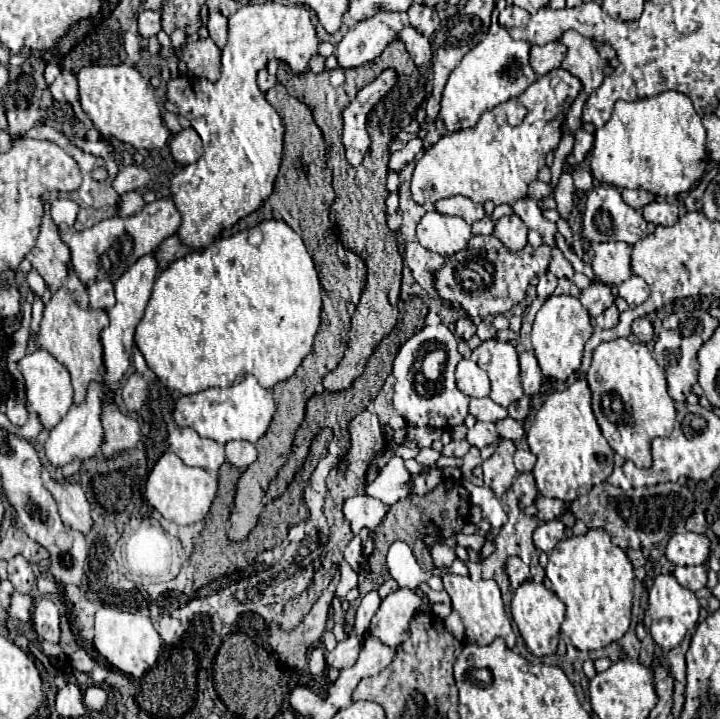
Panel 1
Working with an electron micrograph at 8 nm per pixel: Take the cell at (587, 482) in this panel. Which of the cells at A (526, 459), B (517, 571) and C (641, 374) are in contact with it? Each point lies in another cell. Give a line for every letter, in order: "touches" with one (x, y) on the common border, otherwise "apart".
A: touches (536, 459)
B: apart
C: touches (595, 417)

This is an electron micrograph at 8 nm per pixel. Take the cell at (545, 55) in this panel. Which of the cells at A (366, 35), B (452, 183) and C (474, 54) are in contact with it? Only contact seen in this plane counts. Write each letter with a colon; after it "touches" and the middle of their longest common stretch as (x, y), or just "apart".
A: apart
B: touches (549, 71)
C: touches (530, 63)

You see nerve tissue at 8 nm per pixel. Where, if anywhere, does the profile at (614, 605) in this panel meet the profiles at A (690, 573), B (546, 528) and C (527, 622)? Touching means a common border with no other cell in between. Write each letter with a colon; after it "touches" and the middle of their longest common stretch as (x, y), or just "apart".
A: apart
B: touches (555, 544)
C: touches (561, 602)

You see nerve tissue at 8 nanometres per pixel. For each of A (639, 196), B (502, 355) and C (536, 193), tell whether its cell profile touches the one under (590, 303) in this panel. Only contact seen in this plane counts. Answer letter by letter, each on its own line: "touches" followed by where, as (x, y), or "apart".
A: apart
B: apart
C: apart

